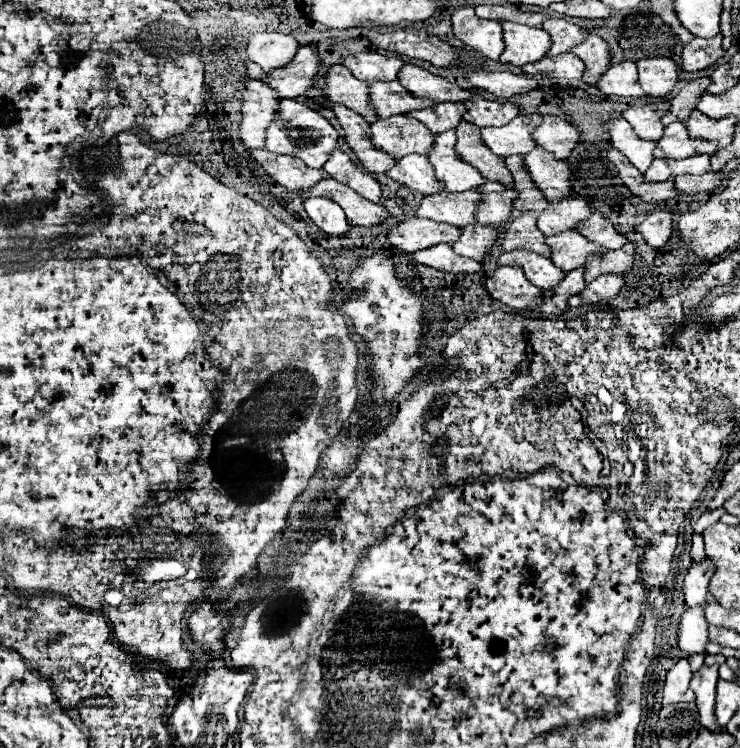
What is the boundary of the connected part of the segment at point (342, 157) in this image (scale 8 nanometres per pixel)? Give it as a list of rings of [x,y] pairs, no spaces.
[[[334,150],[324,164],[324,170],[338,182],[350,186],[354,192],[364,196],[370,202],[380,200],[380,184],[372,178],[370,172],[366,172],[358,162],[354,162],[348,154],[342,150]]]

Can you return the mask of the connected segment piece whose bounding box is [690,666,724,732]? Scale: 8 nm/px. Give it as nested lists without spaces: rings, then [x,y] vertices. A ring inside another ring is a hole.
[[[702,666],[692,682],[690,688],[696,694],[696,706],[700,712],[700,724],[710,732],[724,732],[722,726],[716,722],[714,704],[716,704],[716,680],[718,680],[718,666]]]

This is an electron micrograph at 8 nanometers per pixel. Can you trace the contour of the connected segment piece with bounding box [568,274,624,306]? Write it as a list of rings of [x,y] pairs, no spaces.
[[[602,274],[598,276],[596,280],[588,282],[586,288],[572,296],[568,300],[568,306],[582,306],[582,304],[594,304],[594,302],[600,302],[600,300],[606,300],[606,298],[612,298],[620,292],[624,280],[620,274]]]

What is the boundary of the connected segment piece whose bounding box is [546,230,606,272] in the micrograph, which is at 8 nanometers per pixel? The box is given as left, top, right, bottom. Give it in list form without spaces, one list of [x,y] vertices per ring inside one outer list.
[[[564,230],[560,234],[548,236],[546,244],[552,250],[552,262],[564,272],[584,266],[586,256],[590,252],[604,252],[606,250],[606,248],[600,248],[598,244],[592,244],[576,230]]]

